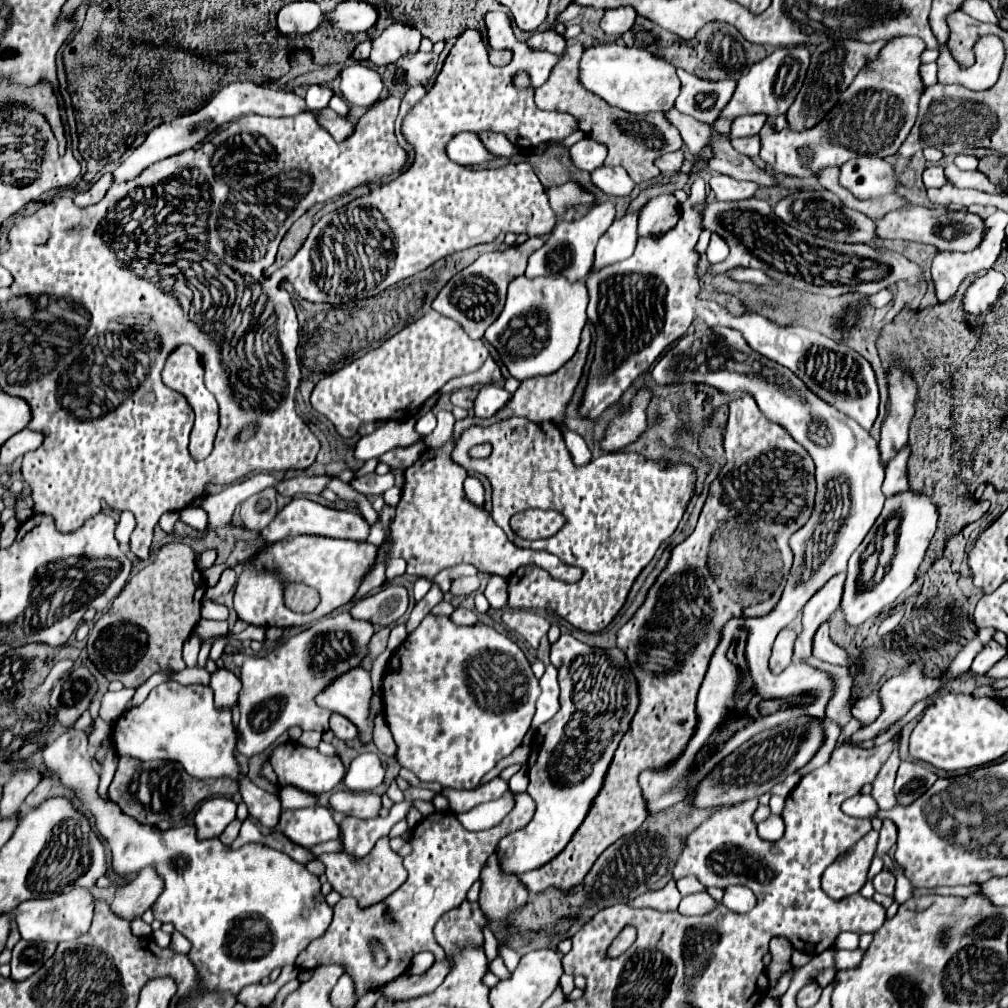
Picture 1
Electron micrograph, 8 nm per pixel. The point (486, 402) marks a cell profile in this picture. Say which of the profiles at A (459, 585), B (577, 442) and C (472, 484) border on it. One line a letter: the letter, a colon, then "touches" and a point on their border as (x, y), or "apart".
A: apart
B: apart
C: apart

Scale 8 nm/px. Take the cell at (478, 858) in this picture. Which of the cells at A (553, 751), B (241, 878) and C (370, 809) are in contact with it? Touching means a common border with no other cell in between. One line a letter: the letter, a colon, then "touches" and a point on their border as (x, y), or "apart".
A: touches (525, 825)
B: touches (316, 938)
C: apart

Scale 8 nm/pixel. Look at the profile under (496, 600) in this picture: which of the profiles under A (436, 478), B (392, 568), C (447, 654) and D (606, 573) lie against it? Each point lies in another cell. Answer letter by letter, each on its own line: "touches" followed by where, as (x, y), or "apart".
A: touches (497, 575)
B: apart
C: apart
D: touches (506, 591)

